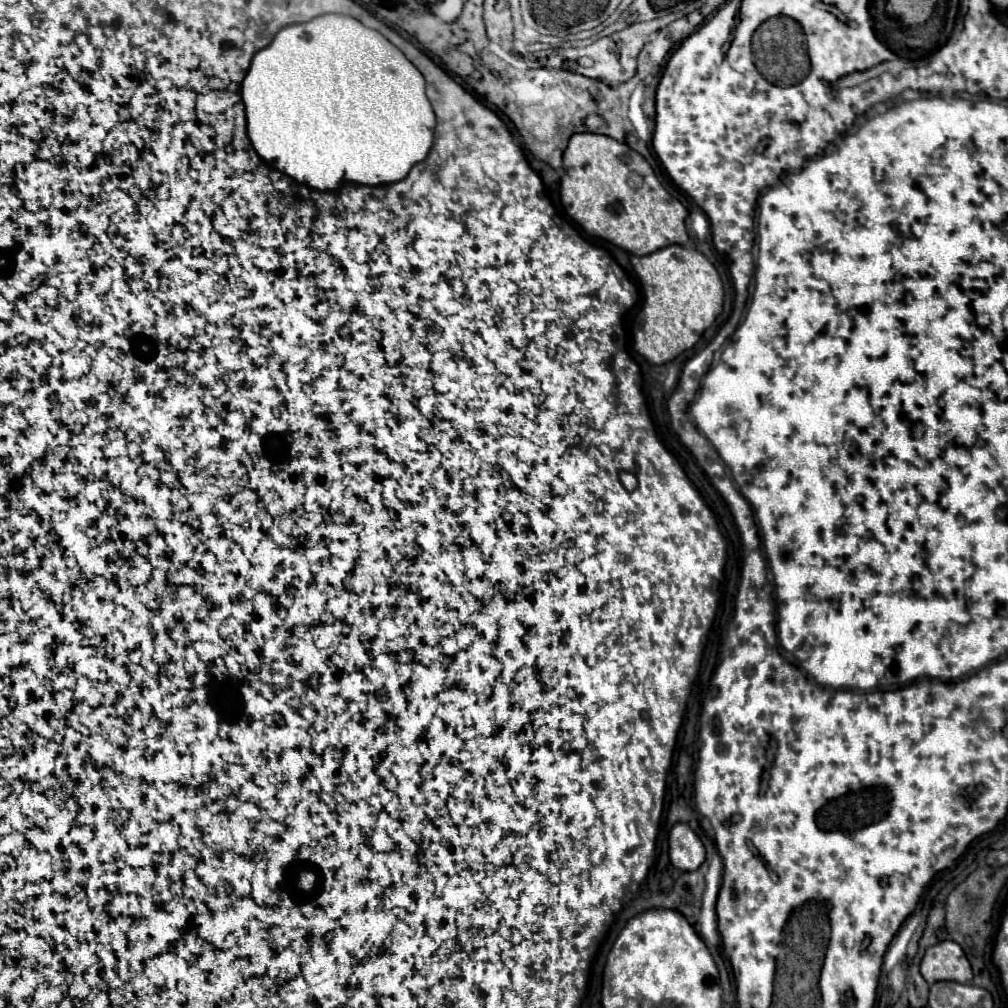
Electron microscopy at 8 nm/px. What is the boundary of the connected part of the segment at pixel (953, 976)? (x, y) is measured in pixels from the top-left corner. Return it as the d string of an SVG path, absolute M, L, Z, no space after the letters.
M950 940L930 946L922 958L920 972L928 984L938 980L972 982L972 968L964 950Z

